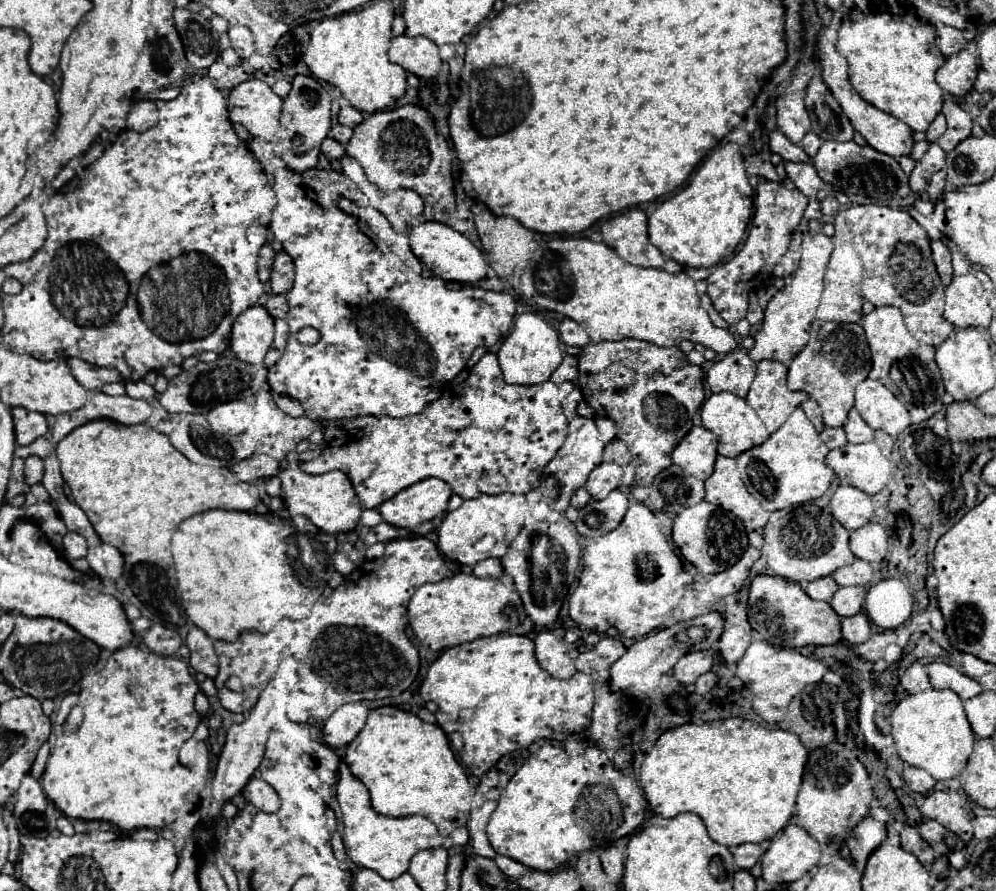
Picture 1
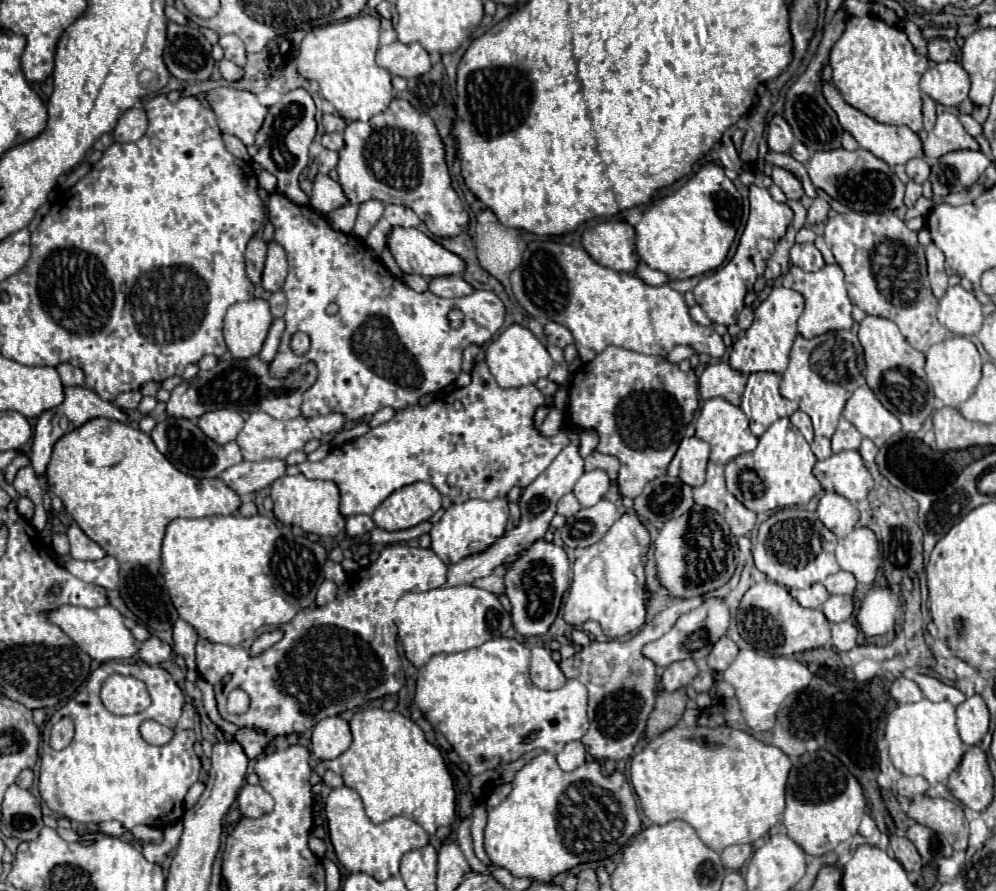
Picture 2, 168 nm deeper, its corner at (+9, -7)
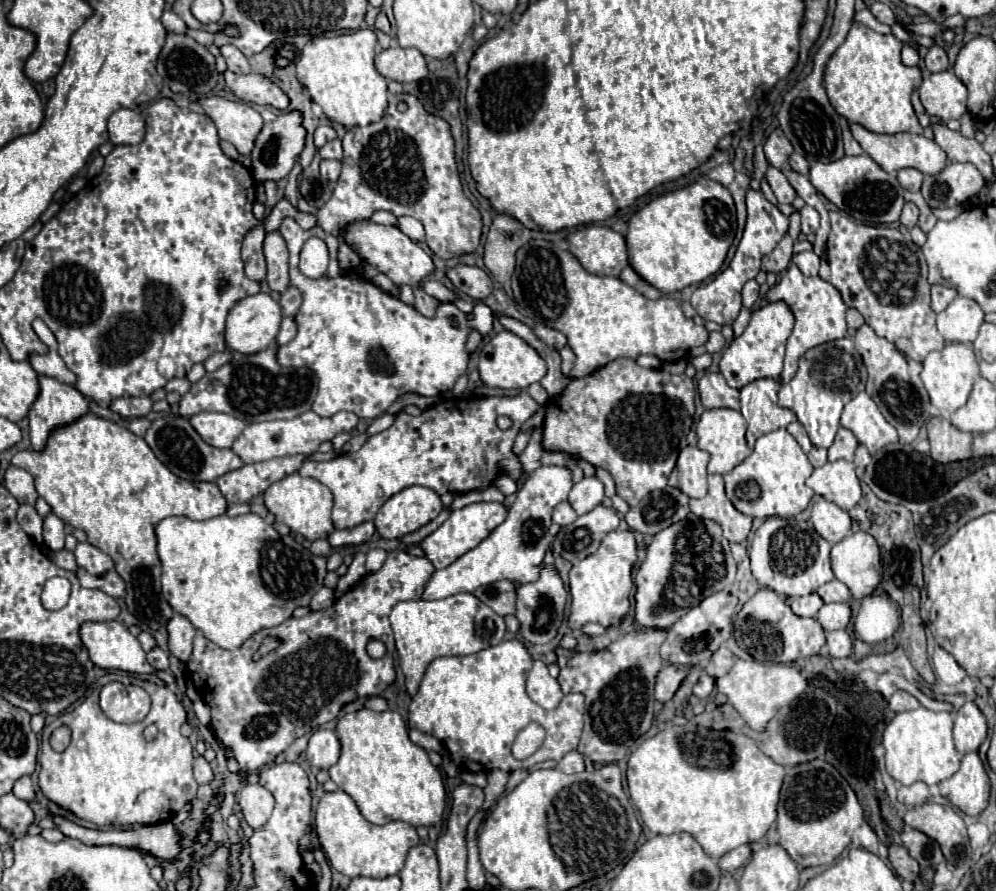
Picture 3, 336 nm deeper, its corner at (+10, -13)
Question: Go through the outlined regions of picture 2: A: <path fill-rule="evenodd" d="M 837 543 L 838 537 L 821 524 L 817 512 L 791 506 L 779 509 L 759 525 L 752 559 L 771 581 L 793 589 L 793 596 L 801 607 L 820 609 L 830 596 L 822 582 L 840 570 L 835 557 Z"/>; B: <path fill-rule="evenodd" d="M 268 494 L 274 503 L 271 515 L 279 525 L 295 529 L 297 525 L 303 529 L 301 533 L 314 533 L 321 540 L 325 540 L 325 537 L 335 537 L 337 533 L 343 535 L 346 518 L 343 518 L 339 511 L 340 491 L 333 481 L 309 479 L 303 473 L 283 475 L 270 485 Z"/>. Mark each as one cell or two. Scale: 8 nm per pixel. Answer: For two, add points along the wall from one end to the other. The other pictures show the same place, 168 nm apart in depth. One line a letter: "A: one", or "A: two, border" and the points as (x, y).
A: two, border (821, 583), (816, 582), (794, 591)
B: one

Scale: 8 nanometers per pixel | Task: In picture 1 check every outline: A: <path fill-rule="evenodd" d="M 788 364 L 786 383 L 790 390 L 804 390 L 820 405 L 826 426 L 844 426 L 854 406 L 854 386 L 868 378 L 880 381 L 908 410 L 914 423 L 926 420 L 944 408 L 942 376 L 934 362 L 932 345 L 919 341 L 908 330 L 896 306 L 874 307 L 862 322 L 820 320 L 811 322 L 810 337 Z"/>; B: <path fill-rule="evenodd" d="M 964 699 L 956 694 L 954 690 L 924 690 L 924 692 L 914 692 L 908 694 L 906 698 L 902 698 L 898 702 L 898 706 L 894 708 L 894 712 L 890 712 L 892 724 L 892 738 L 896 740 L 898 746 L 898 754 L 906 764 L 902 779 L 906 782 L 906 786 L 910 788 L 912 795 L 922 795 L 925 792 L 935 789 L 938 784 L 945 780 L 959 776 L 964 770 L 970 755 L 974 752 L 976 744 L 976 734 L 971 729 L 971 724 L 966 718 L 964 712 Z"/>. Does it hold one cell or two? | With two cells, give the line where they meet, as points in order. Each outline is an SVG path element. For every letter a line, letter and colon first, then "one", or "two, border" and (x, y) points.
A: two, border (862, 322), (870, 353), (868, 373)
B: two, border (908, 764), (922, 767), (938, 783)

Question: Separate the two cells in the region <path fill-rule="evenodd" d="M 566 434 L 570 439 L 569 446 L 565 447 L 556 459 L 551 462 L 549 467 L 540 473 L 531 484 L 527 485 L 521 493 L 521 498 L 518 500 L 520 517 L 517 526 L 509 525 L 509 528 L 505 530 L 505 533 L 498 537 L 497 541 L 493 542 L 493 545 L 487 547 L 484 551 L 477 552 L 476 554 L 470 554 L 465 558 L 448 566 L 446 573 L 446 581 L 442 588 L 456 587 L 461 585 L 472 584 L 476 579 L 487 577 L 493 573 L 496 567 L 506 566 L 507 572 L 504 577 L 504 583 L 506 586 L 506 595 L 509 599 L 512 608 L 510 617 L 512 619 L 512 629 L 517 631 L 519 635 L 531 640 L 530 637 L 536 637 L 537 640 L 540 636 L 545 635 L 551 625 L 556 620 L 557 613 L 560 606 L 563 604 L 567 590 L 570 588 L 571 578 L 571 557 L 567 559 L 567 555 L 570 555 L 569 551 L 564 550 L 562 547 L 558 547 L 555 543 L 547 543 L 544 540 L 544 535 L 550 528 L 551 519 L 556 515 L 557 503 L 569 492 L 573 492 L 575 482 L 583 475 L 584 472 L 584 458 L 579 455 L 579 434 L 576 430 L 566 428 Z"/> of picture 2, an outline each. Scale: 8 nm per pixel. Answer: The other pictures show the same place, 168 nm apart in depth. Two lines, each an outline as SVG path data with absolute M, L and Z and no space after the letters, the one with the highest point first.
M566 428L566 434L570 439L569 446L565 447L549 467L540 473L531 484L527 485L518 500L520 517L517 526L509 525L505 533L498 537L493 545L484 551L470 554L465 558L448 566L446 581L442 588L456 587L472 584L476 579L487 577L493 573L496 567L509 566L519 560L522 553L527 551L535 541L544 539L545 533L550 528L551 519L556 515L557 503L569 492L573 492L575 482L583 475L584 458L579 455L579 434L576 430Z
M544 539L535 541L519 560L506 566L504 577L506 595L512 608L510 617L512 629L519 635L531 640L530 637L545 635L556 620L560 606L563 604L567 590L570 588L571 557L569 551L558 547L555 543L547 543Z

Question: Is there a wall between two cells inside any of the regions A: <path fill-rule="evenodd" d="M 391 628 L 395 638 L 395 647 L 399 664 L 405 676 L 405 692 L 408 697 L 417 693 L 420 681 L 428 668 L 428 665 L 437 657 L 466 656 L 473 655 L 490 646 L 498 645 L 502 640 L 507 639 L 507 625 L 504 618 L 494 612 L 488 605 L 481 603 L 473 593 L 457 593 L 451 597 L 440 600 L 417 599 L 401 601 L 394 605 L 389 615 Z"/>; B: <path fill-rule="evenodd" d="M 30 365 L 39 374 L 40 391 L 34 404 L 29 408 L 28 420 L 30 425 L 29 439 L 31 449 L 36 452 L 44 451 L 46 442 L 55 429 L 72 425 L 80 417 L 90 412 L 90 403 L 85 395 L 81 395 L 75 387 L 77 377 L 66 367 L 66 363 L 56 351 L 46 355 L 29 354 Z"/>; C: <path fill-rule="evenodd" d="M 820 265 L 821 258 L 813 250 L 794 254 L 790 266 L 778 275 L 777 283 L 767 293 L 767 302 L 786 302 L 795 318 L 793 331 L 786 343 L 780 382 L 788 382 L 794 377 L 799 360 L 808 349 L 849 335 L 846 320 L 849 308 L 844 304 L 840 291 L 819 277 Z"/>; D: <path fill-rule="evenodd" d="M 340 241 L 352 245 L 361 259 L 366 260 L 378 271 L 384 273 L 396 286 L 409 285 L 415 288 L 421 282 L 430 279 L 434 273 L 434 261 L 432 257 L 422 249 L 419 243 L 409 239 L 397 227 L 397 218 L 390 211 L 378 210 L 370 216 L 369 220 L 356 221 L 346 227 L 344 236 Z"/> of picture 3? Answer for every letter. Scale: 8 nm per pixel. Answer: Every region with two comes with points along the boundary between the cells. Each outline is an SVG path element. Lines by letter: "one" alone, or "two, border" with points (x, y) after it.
A: one
B: two, border (39, 375), (46, 374), (74, 386)
C: two, border (791, 264), (793, 263), (806, 275), (818, 276)
D: two, border (368, 220), (378, 224), (396, 226)

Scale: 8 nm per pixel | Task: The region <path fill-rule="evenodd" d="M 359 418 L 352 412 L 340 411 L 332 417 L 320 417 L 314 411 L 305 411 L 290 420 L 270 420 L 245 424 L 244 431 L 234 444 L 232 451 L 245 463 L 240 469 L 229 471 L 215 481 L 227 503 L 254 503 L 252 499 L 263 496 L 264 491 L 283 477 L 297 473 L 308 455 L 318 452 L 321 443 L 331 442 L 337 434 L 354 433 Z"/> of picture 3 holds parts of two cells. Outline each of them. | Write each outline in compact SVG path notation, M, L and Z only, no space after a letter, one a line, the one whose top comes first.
M305 411L295 419L249 423L245 424L244 431L240 432L240 436L232 444L232 451L245 464L293 455L308 456L318 452L321 443L331 442L337 434L354 433L358 421L359 418L348 411L340 411L332 417L320 417L314 411Z
M293 455L244 464L240 469L229 471L215 481L227 503L254 503L252 499L263 496L264 491L283 477L297 473L307 456Z

